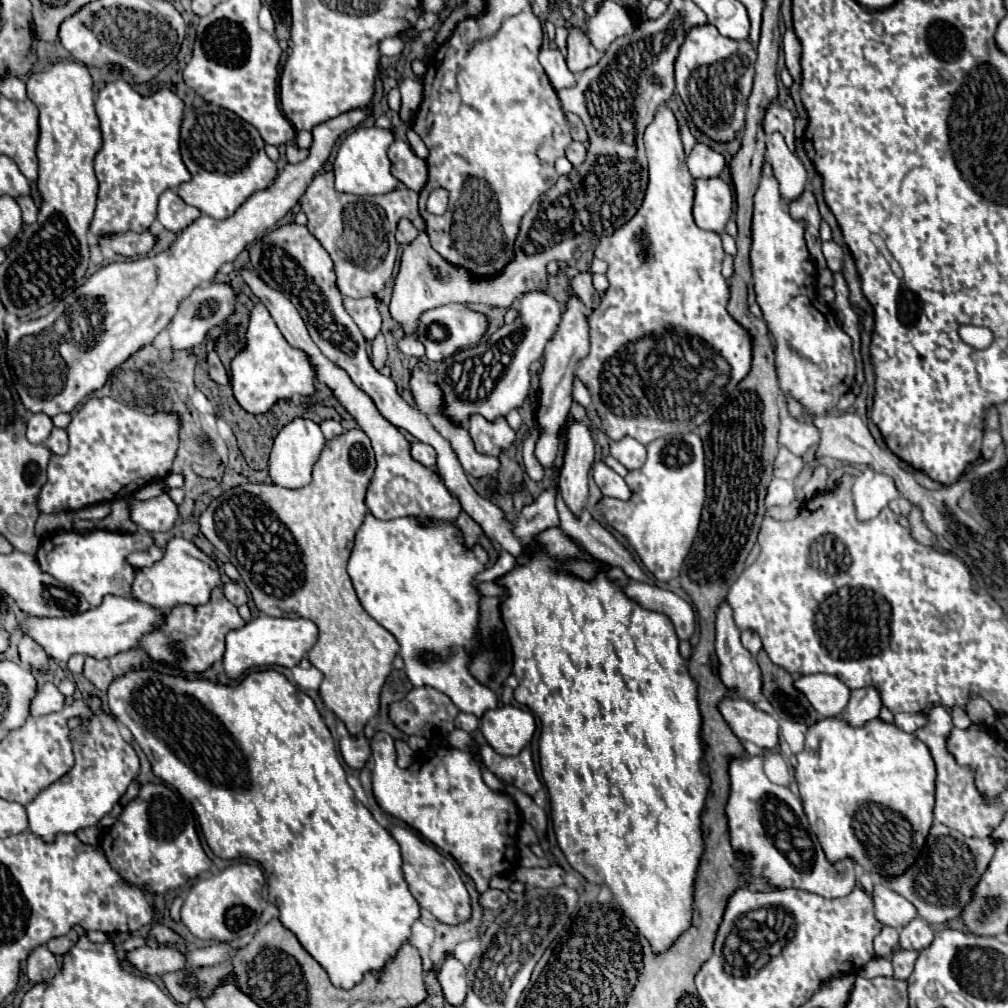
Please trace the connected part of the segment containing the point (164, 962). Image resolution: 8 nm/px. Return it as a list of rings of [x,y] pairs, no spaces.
[[[141,946],[125,954],[125,960],[137,968],[141,974],[165,974],[173,970],[185,968],[183,952],[177,950],[175,946]]]

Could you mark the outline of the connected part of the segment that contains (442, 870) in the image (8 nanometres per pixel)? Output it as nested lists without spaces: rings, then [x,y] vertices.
[[[137,666],[129,672],[125,672],[123,676],[115,678],[107,690],[107,698],[109,698],[109,710],[111,714],[131,730],[135,742],[141,746],[141,750],[145,752],[145,756],[149,758],[151,766],[153,766],[153,774],[159,776],[161,780],[165,780],[167,784],[171,784],[173,788],[177,788],[177,792],[193,806],[193,810],[197,812],[199,824],[203,828],[203,836],[209,844],[209,848],[213,850],[215,856],[231,860],[231,858],[253,858],[257,860],[261,866],[265,866],[265,870],[269,872],[269,902],[273,902],[279,908],[279,918],[281,922],[293,930],[293,934],[297,936],[297,940],[301,942],[301,946],[327,970],[331,982],[339,988],[353,988],[355,984],[361,982],[365,972],[381,972],[381,968],[393,958],[393,952],[397,952],[397,948],[409,940],[411,936],[411,926],[413,922],[419,918],[419,906],[429,910],[437,920],[445,922],[445,924],[459,924],[465,922],[471,914],[471,904],[469,904],[469,894],[465,890],[465,884],[461,882],[459,872],[455,870],[453,862],[447,860],[441,854],[439,860],[439,852],[433,846],[427,846],[413,830],[401,828],[401,826],[391,826],[391,834],[373,818],[373,814],[355,798],[351,786],[347,784],[347,776],[345,770],[337,758],[337,750],[333,744],[333,736],[329,732],[329,728],[325,726],[321,714],[315,708],[315,702],[301,690],[297,690],[281,672],[277,670],[255,670],[249,674],[249,680],[241,680],[237,682],[237,686],[233,684],[221,684],[221,682],[213,682],[209,678],[185,678],[185,676],[171,676],[171,674],[161,674],[153,668],[145,668],[145,666]]]

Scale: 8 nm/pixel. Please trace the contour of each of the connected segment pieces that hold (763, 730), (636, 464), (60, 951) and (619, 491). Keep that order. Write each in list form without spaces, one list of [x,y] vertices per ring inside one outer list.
[[[725,696],[719,702],[719,712],[739,740],[753,742],[763,750],[771,750],[777,746],[779,724],[773,716],[755,708],[751,702]]]
[[[625,436],[619,442],[611,442],[611,454],[627,468],[627,470],[637,470],[645,464],[647,450],[641,442],[637,442],[631,436]]]
[[[71,930],[69,934],[65,934],[65,936],[61,936],[61,938],[51,938],[51,940],[47,942],[47,948],[49,948],[55,956],[65,956],[65,954],[77,944],[77,940],[79,940],[79,934],[77,934],[75,930]]]
[[[597,462],[593,466],[593,478],[605,496],[625,500],[625,502],[631,500],[633,492],[629,490],[627,482],[617,472],[613,472],[605,462]]]

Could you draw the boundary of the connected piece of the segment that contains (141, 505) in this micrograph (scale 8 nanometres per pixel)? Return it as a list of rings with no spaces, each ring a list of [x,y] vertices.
[[[165,492],[153,500],[139,502],[135,498],[129,498],[129,502],[133,522],[137,522],[147,532],[167,532],[179,520],[179,508]]]

